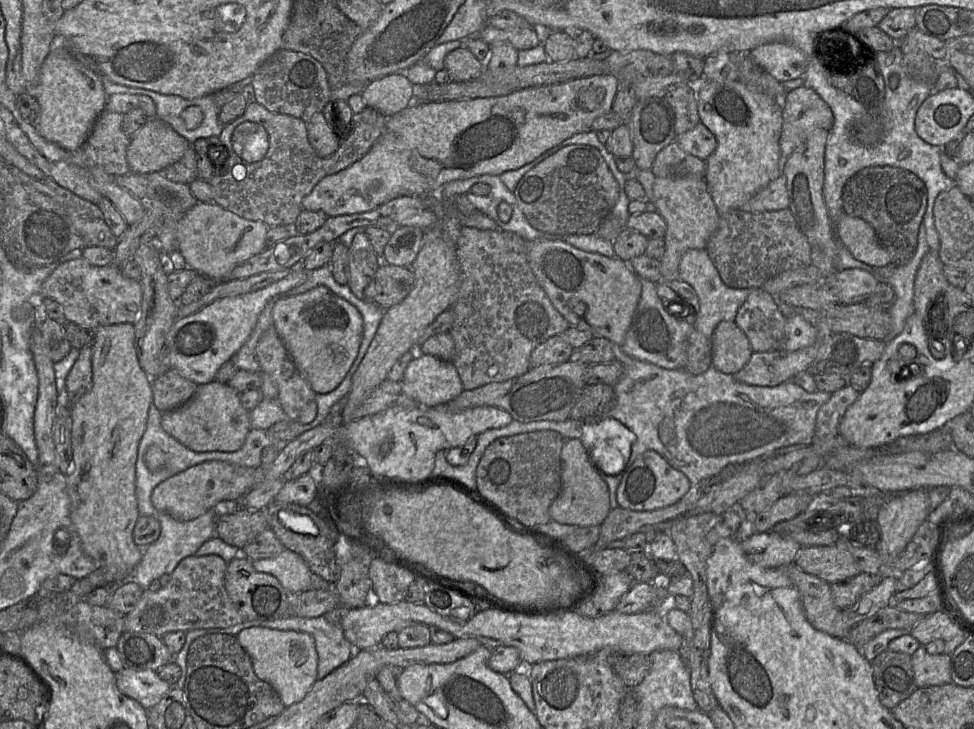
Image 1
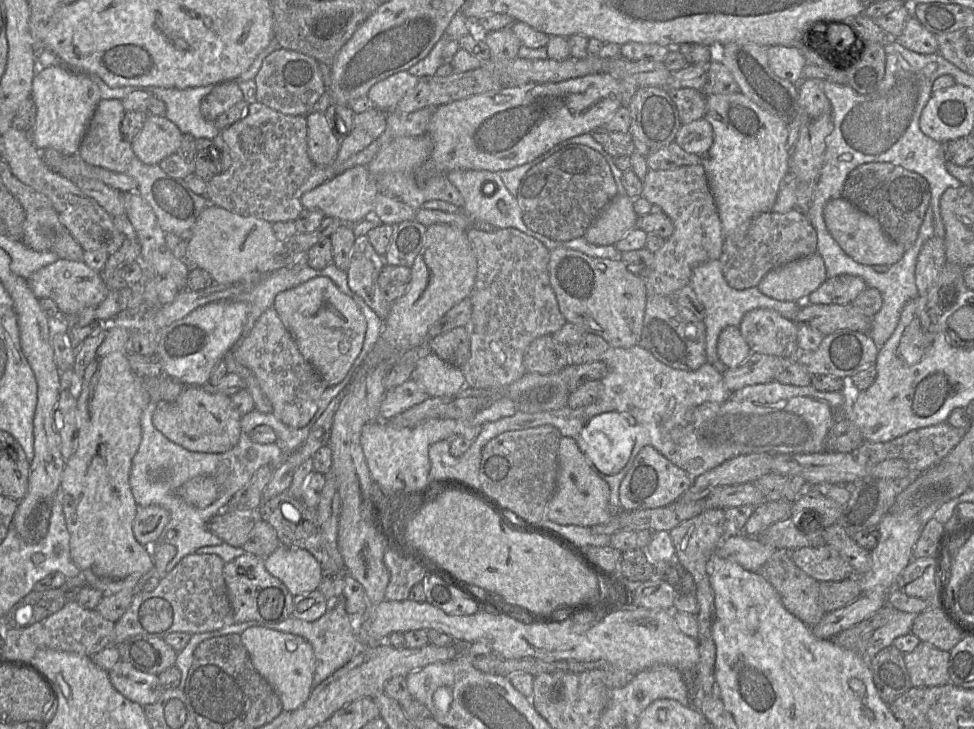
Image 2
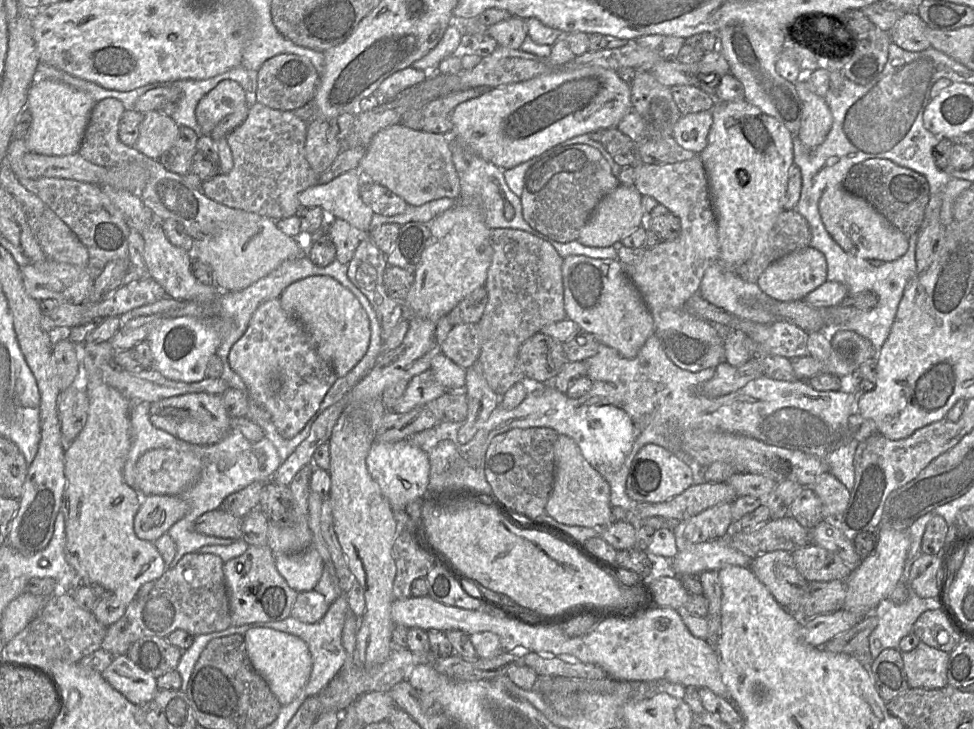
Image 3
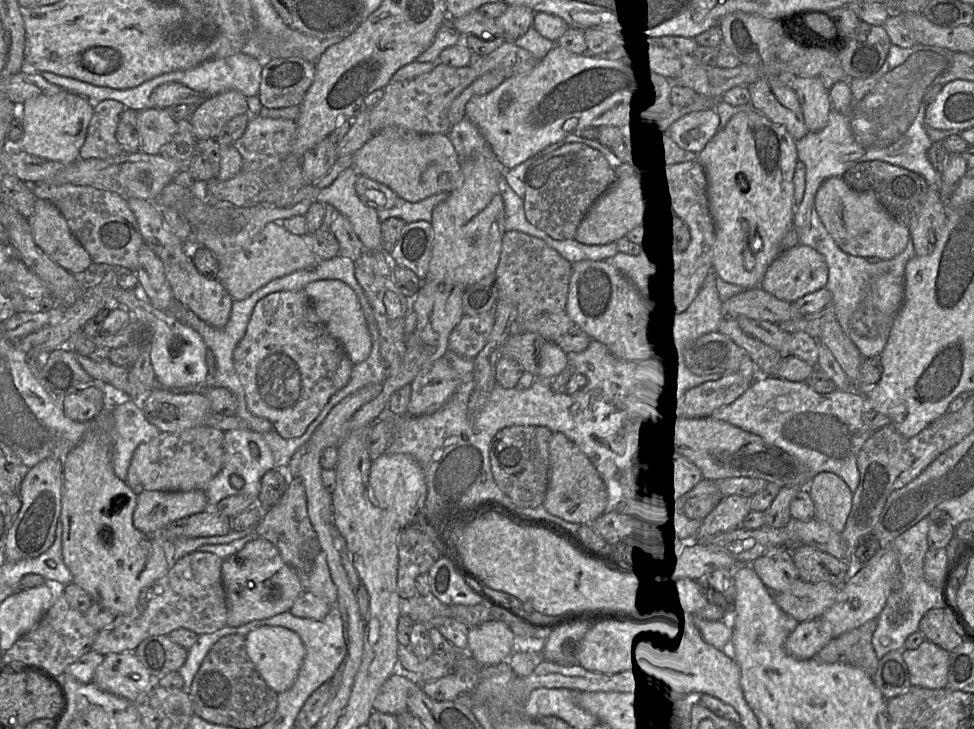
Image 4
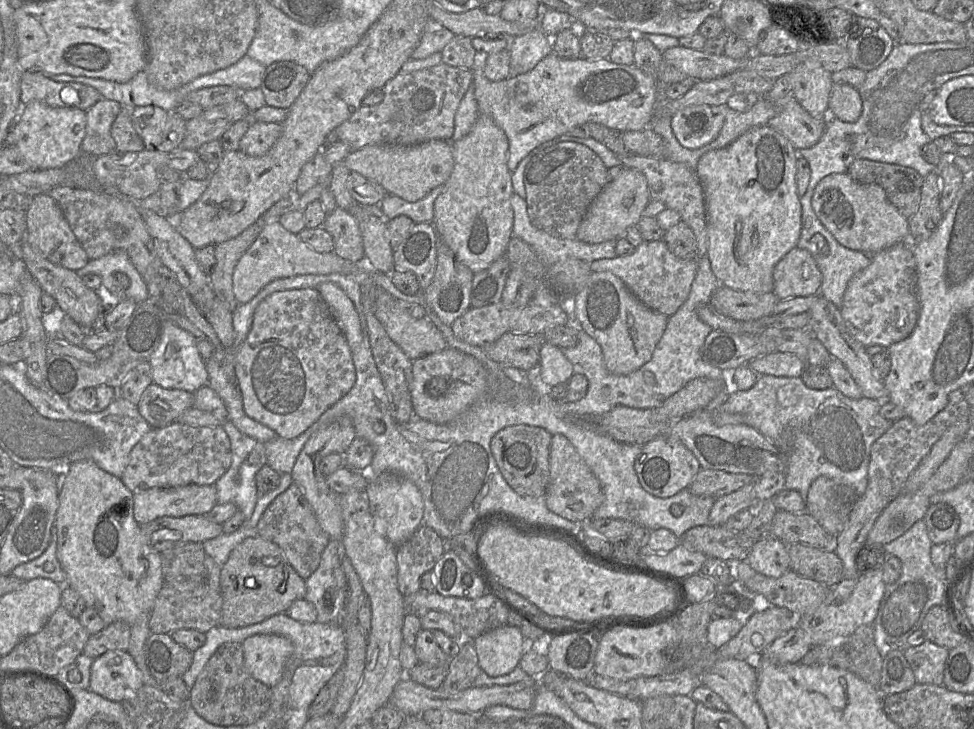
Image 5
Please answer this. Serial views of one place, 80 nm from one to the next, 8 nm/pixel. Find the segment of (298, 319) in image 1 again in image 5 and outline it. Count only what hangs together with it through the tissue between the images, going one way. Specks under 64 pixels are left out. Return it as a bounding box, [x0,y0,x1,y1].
[316,282,363,352]

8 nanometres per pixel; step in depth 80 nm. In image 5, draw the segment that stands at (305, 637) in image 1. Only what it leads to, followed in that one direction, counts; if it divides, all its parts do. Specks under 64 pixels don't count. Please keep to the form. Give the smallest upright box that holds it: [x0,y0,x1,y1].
[242,635,294,688]

